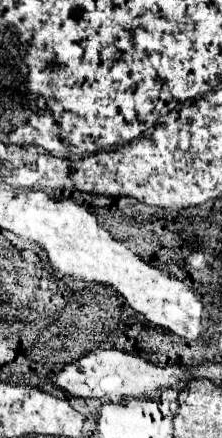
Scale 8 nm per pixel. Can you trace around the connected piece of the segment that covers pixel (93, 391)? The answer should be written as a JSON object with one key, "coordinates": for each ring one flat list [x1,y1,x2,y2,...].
{"coordinates":[[97,349,87,353,79,361,65,365,63,371,53,373,51,381,55,387,75,397,95,397,119,403,125,399,137,399,141,395,151,395,153,391,173,387,185,375,187,375,185,367,157,367,139,355,115,349]]}

